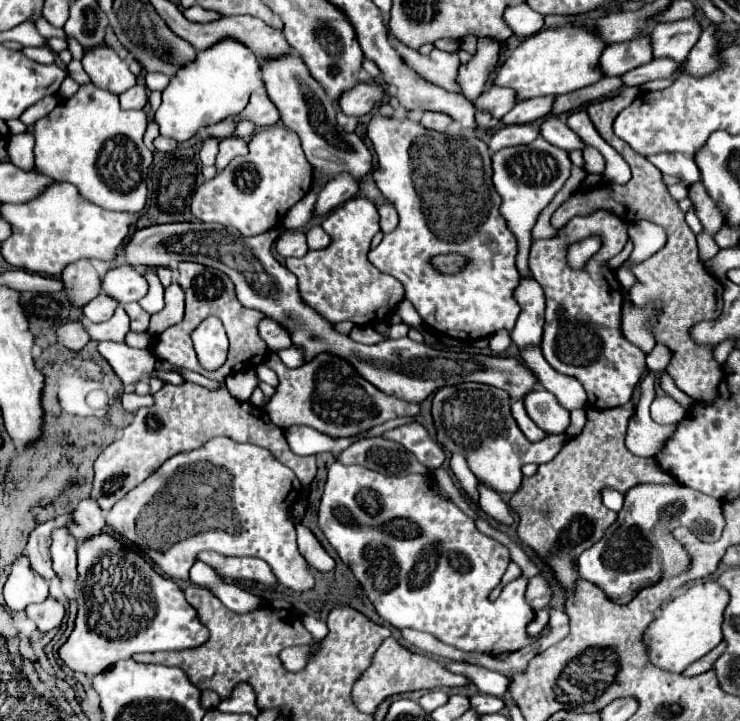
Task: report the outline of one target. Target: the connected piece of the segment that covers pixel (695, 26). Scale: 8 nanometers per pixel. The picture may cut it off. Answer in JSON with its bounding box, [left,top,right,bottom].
[652,19,700,61]

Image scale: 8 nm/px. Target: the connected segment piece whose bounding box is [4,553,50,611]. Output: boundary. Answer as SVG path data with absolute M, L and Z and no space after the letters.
M22 553L12 565L12 573L4 585L4 599L8 609L22 611L26 605L40 603L48 595L48 581L32 571L30 561Z

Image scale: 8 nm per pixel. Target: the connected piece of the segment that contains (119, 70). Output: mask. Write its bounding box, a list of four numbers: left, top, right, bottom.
[82,45,136,93]

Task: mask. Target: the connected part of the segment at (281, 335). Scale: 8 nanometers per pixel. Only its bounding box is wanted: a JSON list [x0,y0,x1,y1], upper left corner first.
[258,317,292,351]

